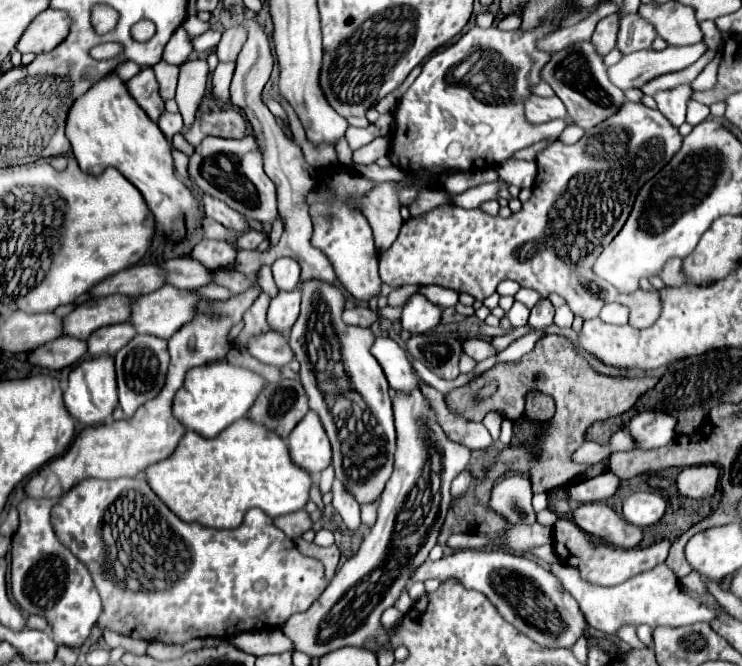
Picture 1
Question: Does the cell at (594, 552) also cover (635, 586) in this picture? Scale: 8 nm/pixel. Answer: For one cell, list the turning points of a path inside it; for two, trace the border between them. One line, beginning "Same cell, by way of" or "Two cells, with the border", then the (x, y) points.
Two cells, with the border (572, 568), (580, 571), (580, 575), (589, 582), (603, 586), (614, 586), (623, 583), (626, 579), (638, 573), (655, 567)

